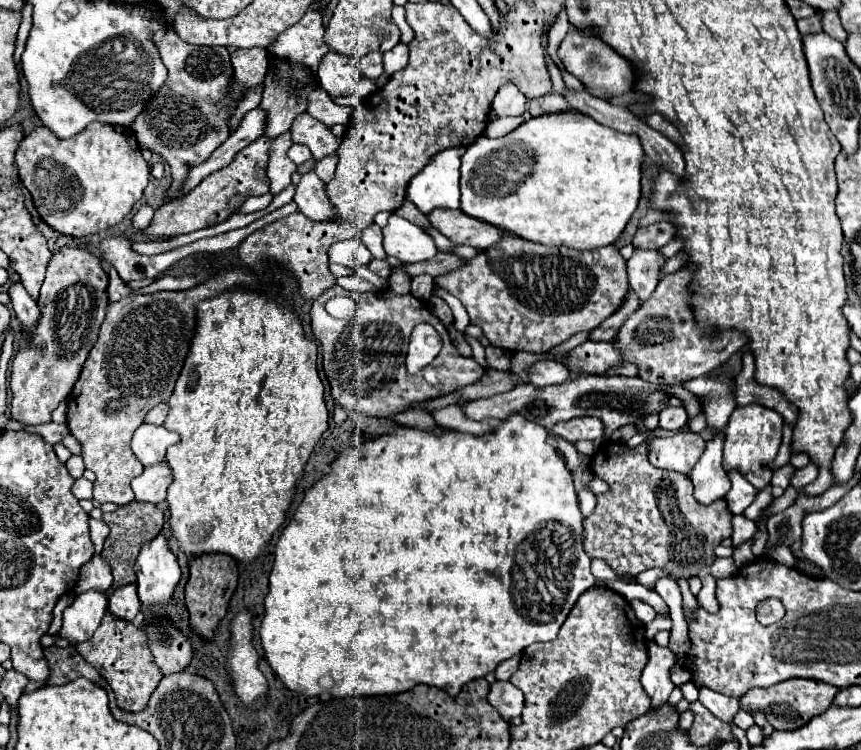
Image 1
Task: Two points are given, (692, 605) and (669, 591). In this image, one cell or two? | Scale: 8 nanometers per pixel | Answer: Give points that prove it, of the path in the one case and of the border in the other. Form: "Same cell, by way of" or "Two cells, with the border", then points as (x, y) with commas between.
Two cells, with the border (677, 580), (678, 585), (681, 589), (681, 594), (683, 595), (683, 605), (680, 608)

